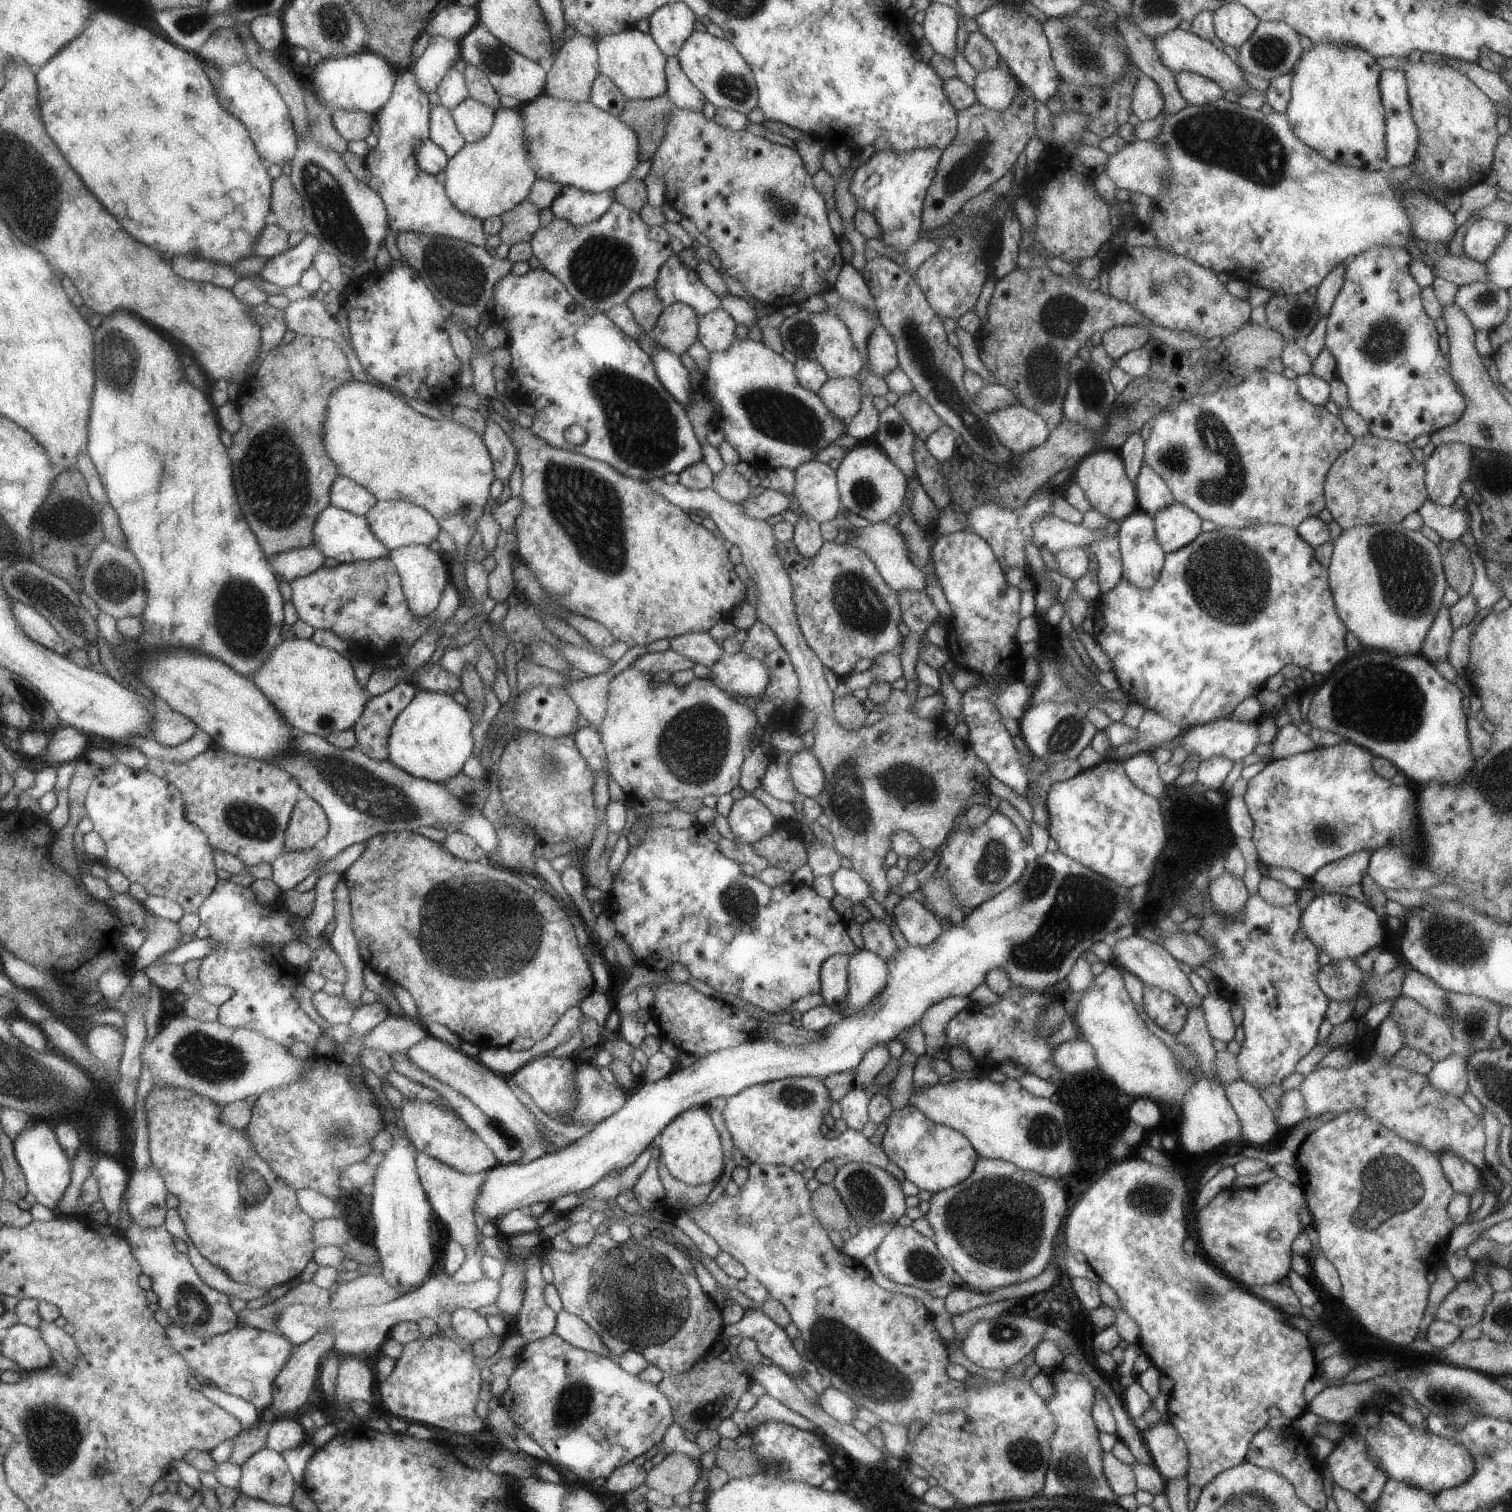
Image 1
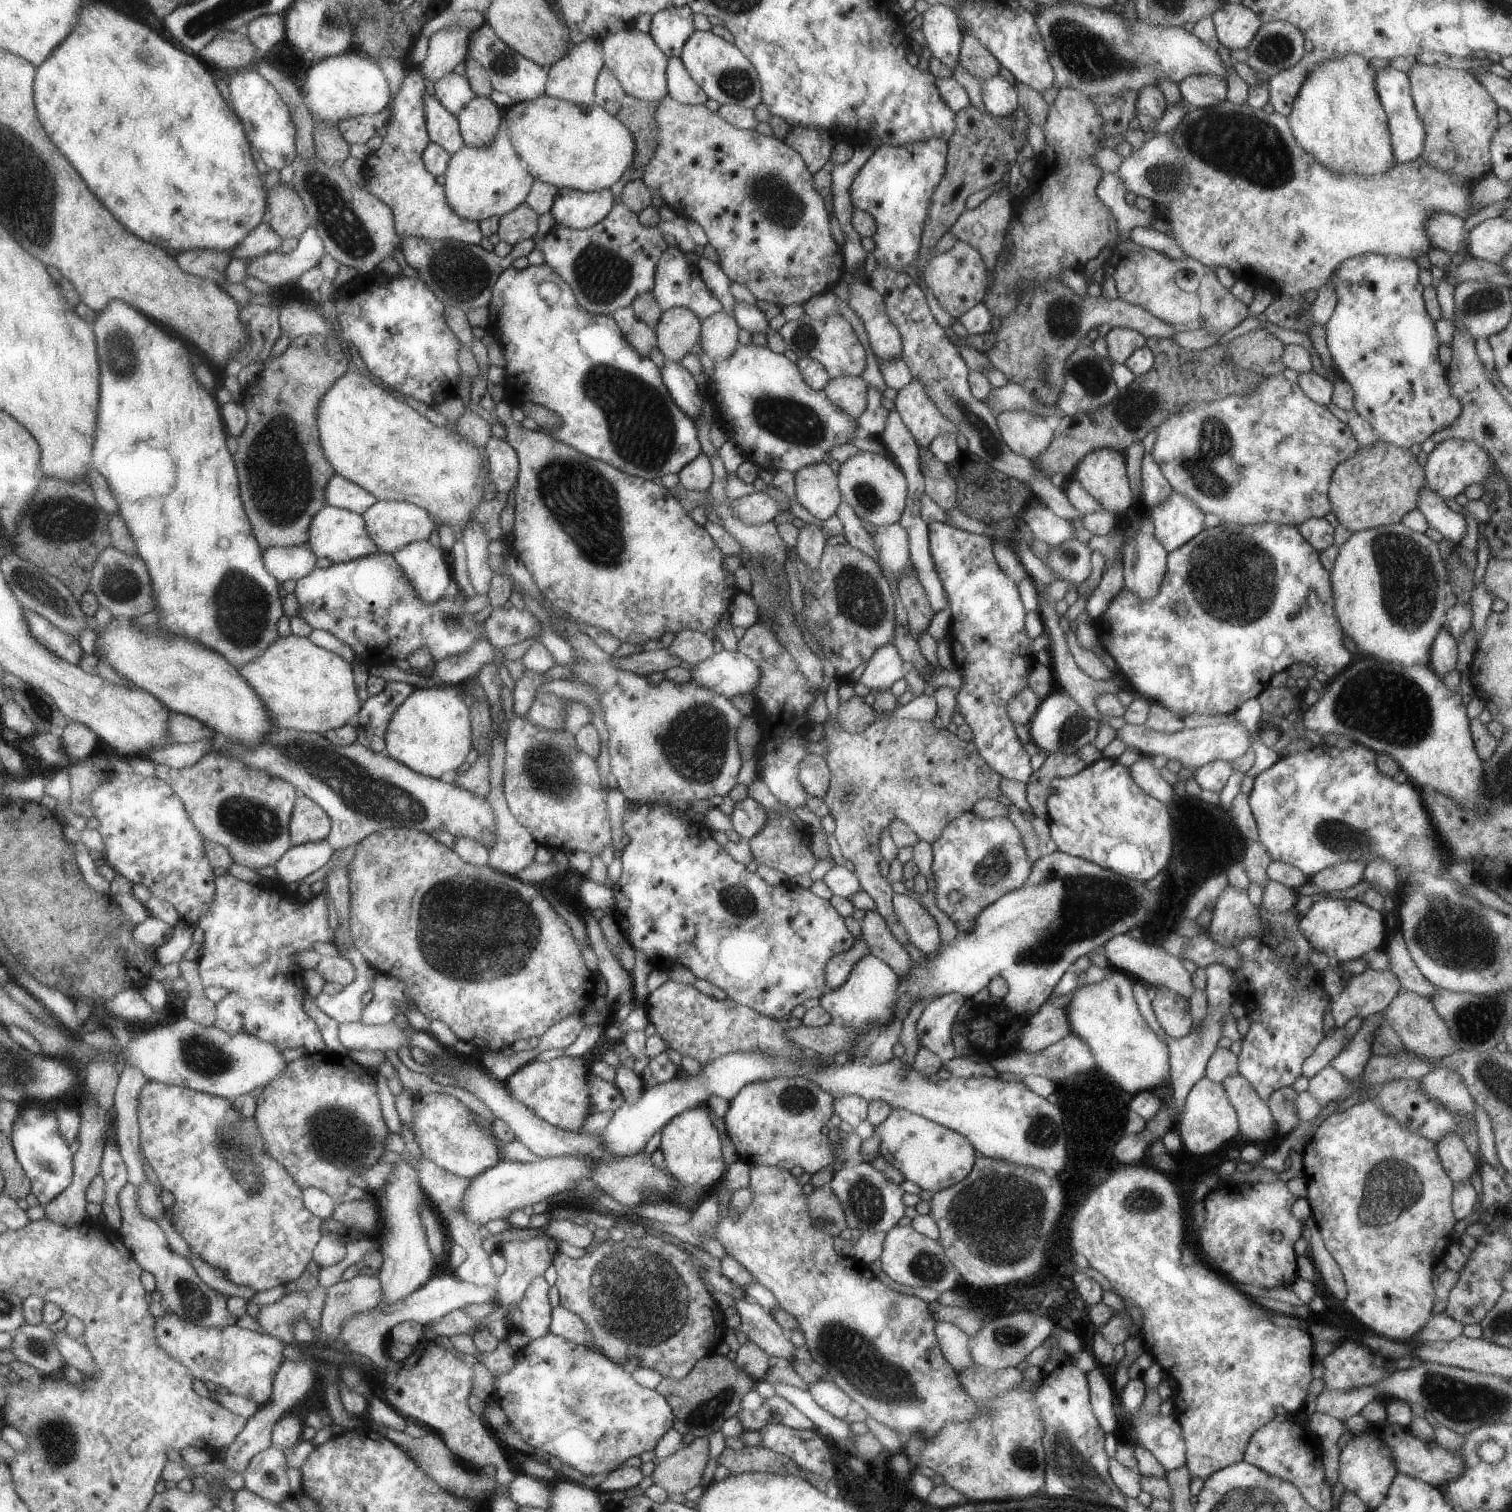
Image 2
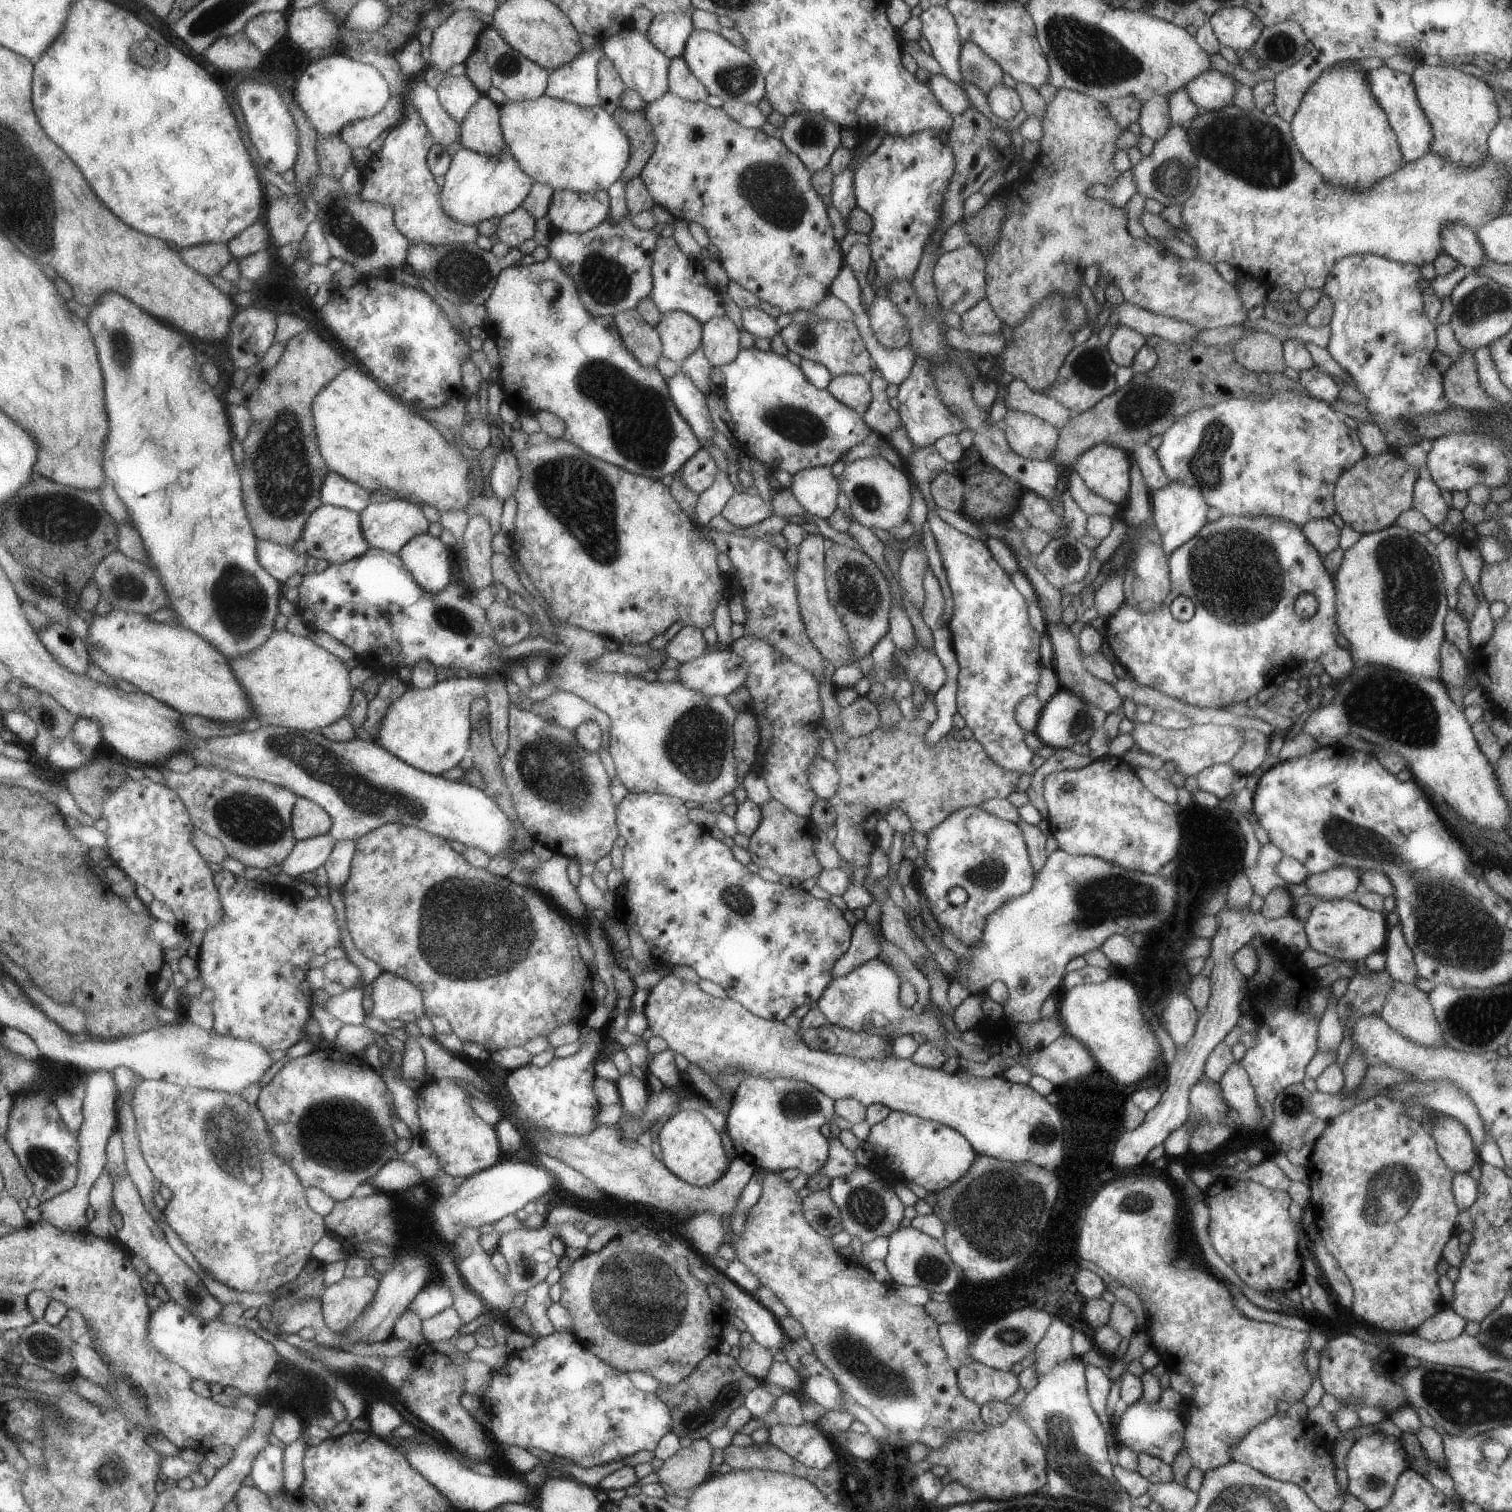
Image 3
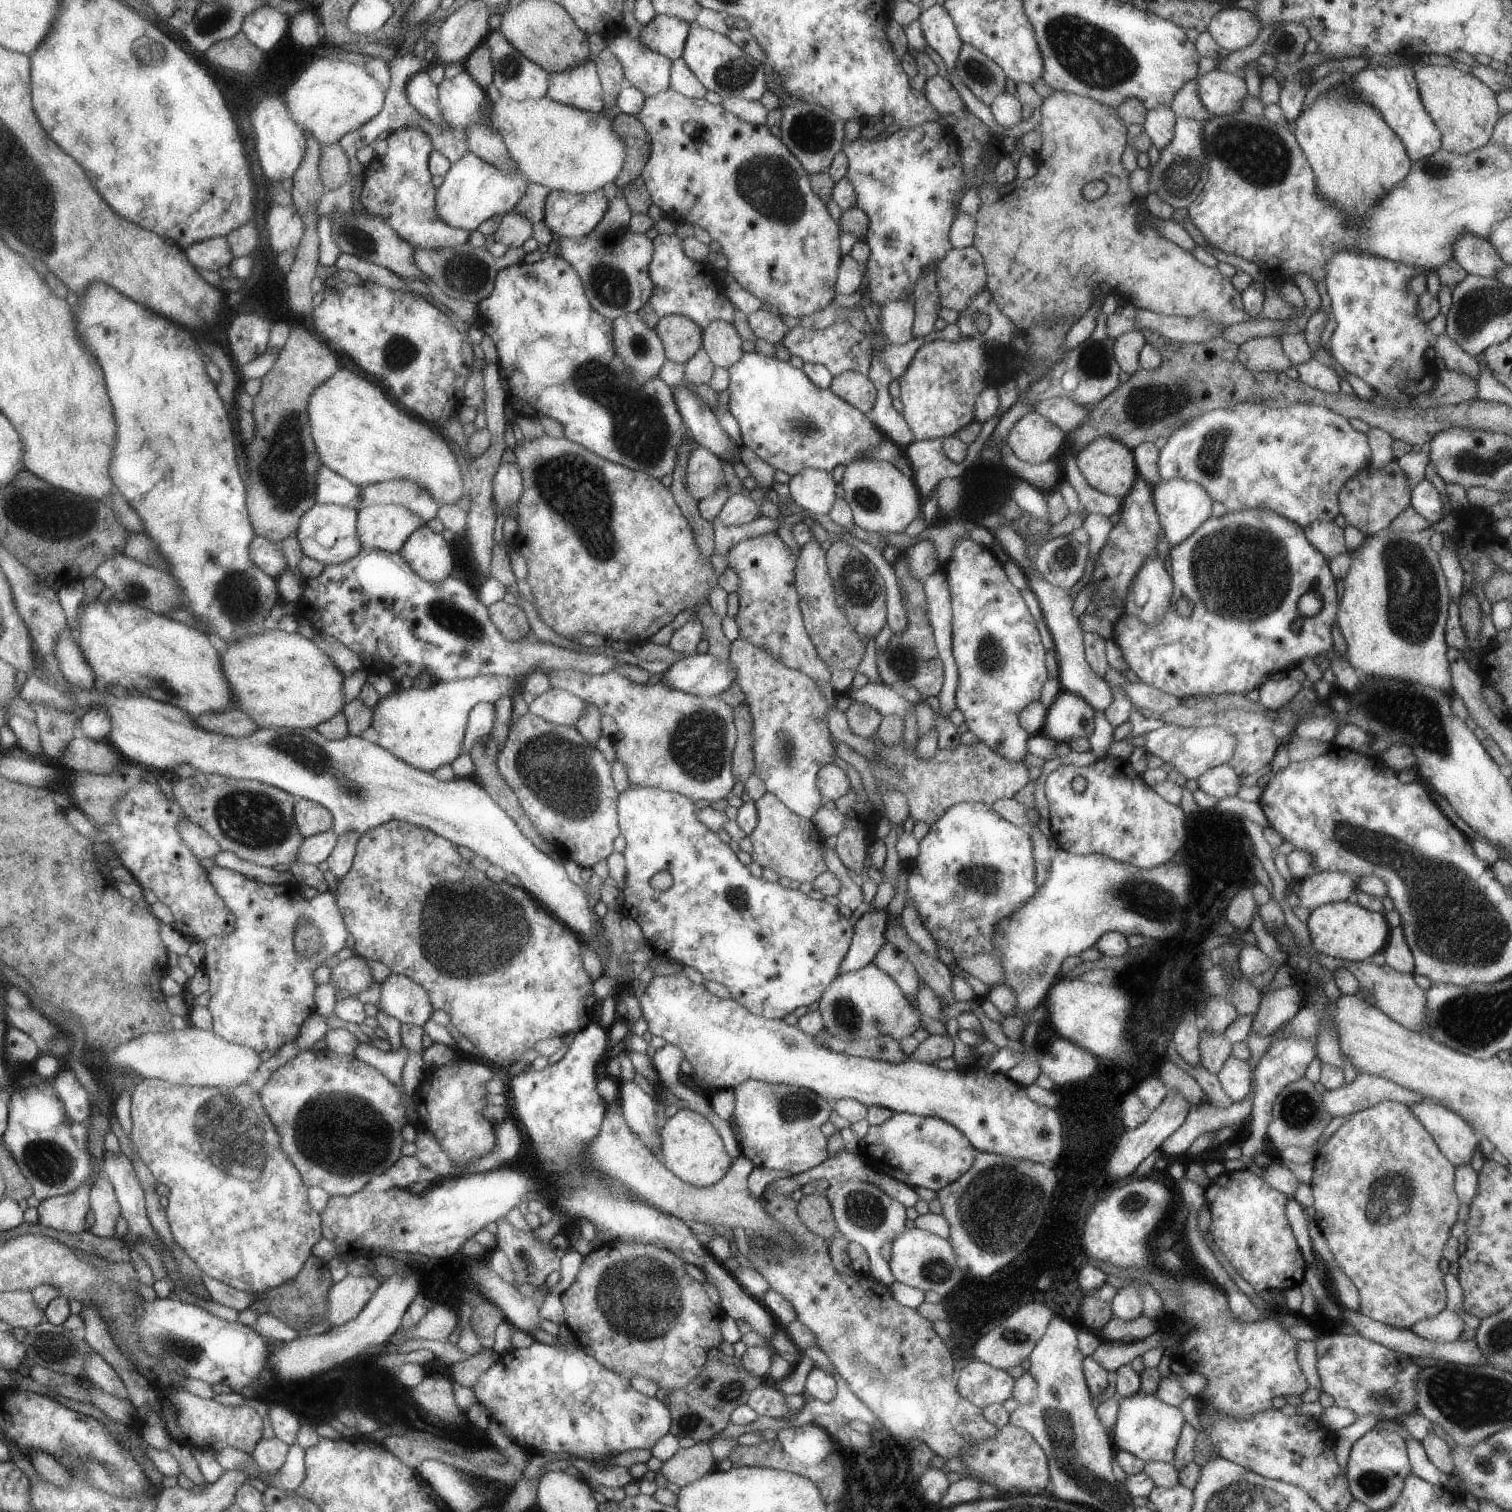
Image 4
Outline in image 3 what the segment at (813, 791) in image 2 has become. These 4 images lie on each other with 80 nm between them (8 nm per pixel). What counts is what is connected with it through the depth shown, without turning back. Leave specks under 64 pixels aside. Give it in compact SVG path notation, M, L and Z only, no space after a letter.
M818 757L809 768L809 781L818 799L832 798L839 789L839 772L833 762Z

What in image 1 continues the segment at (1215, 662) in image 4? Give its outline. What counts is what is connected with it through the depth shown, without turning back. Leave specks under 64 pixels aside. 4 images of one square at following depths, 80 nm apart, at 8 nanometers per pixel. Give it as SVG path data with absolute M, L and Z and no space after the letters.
M1266 523L1241 529L1220 527L1209 532L1202 531L1190 544L1165 554L1164 568L1150 589L1138 588L1122 577L1122 580L1110 592L1100 594L1094 602L1096 606L1095 614L1092 616L1094 629L1092 635L1112 660L1112 670L1116 673L1124 693L1128 695L1130 701L1141 704L1146 709L1155 710L1167 721L1180 725L1184 729L1230 717L1242 700L1251 696L1256 697L1264 689L1266 680L1280 672L1286 664L1298 664L1312 673L1320 672L1327 676L1348 656L1345 640L1348 630L1337 615L1335 600L1329 585L1329 570L1318 562L1315 557L1315 548L1312 548L1300 536L1294 527L1286 525Z

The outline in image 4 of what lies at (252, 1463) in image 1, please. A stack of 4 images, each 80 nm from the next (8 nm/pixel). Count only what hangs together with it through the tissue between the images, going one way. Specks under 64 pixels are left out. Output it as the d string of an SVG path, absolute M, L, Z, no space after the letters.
M278 1437L262 1438L251 1452L263 1475L275 1473L287 1459L291 1445Z

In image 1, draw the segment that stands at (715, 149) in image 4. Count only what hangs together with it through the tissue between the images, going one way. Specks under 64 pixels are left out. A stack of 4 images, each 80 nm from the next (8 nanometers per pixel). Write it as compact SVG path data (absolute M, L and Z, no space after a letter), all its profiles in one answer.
M675 106L665 118L665 135L651 161L651 171L661 172L661 178L664 178L666 186L668 186L670 176L676 180L678 190L676 190L676 198L674 198L674 208L680 214L695 222L701 233L707 236L709 245L718 254L721 260L721 270L728 276L739 280L740 284L747 288L753 298L758 299L764 305L781 310L790 304L800 306L807 298L828 293L835 288L835 282L846 262L842 257L841 240L834 234L830 226L829 210L824 197L815 189L813 175L806 170L804 161L797 149L774 143L766 137L755 136L746 129L731 131L720 126L714 119L706 118L703 111L681 109Z

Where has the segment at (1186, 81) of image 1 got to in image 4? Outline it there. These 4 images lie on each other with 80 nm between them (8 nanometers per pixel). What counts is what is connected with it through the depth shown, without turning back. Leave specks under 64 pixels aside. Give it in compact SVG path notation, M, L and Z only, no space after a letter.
M1218 69L1198 75L1201 101L1215 115L1226 116L1242 110L1242 102L1249 94L1244 76Z

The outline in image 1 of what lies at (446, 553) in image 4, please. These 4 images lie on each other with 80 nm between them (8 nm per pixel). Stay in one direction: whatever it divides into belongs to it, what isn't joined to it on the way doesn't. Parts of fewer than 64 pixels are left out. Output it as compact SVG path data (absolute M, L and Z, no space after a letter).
M406 545L391 550L389 557L395 564L398 574L400 575L403 584L403 593L408 601L410 610L416 617L425 617L427 614L434 612L436 608L438 608L445 586L453 580L450 572L450 565L444 563L444 560L442 560L442 553L433 551L428 545Z

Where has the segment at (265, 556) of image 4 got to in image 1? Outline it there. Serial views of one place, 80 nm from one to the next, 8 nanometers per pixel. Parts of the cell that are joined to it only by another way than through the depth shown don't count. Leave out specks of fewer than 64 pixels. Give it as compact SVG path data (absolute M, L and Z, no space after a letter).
M313 544L306 548L278 553L268 558L272 570L281 580L286 581L312 574L324 564L325 559L320 549Z

